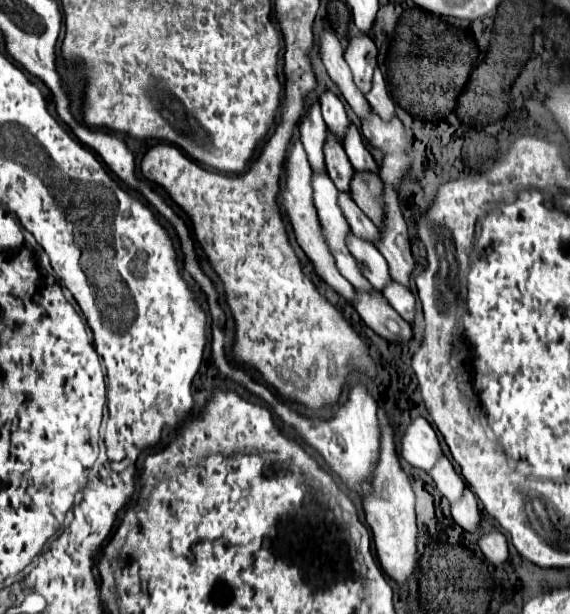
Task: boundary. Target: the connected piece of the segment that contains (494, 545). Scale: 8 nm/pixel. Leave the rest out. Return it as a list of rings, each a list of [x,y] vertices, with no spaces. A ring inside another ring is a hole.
[[[493,529],[493,531],[483,531],[477,539],[479,549],[483,551],[483,555],[487,557],[487,561],[491,561],[493,565],[501,565],[507,561],[509,551],[507,551],[507,539],[501,531]]]

